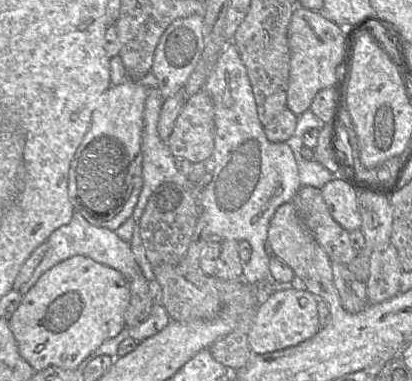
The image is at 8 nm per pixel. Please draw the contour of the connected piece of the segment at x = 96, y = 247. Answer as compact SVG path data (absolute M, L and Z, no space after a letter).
M74 211L71 221L57 228L46 242L48 244L48 249L43 259L36 267L29 280L19 289L23 296L28 293L46 271L58 263L76 255L86 256L97 263L119 271L125 276L128 282L129 279L136 274L136 270L141 270L135 260L129 243L123 241L114 231L91 224L78 211Z

